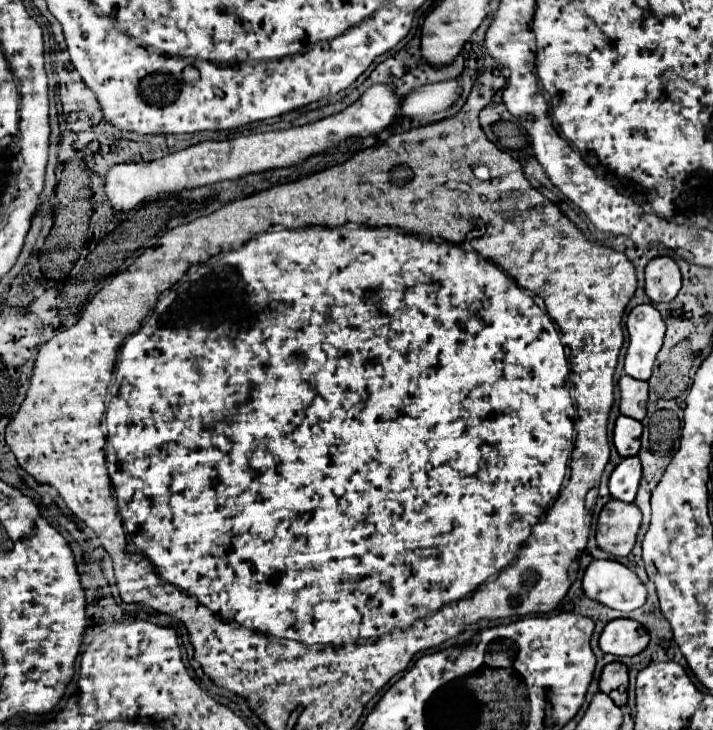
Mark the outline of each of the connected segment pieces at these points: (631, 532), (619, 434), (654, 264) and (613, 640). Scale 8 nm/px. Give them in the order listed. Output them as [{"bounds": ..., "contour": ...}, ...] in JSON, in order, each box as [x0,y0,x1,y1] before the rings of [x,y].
[{"bounds":[597,500,641,558],"contour":[[[609,500],[599,514],[597,546],[615,558],[629,556],[641,526],[641,512],[635,504]]]},{"bounds":[613,416,641,458],"contour":[[[619,416],[615,422],[615,430],[613,430],[613,444],[617,452],[623,458],[637,456],[639,438],[641,438],[641,422],[627,418],[627,416]]]},{"bounds":[645,258,681,304],"contour":[[[653,258],[645,266],[645,294],[653,304],[671,302],[681,288],[679,266],[667,258]]]},{"bounds":[599,618,649,656],"contour":[[[629,618],[611,620],[599,638],[599,648],[615,656],[635,656],[649,644],[647,630]]]}]

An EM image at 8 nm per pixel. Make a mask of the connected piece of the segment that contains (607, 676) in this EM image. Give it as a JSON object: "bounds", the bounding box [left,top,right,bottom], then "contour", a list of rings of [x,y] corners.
{"bounds":[599,662,627,706],"contour":[[[611,662],[603,668],[601,678],[599,678],[599,690],[609,694],[613,698],[613,702],[617,702],[619,706],[627,704],[627,666],[621,662]]]}

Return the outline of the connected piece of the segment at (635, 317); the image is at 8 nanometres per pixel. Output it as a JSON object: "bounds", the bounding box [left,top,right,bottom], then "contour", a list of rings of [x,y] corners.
{"bounds":[625,304,665,380],"contour":[[[639,304],[627,316],[627,332],[629,348],[625,354],[625,372],[637,380],[649,380],[665,336],[663,318],[655,306]]]}

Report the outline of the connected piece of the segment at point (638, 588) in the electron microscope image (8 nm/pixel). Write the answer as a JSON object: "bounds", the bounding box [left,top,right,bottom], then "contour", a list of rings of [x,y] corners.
{"bounds":[583,560,647,612],"contour":[[[593,560],[583,576],[583,592],[587,598],[621,612],[641,608],[647,598],[637,574],[617,560]]]}

